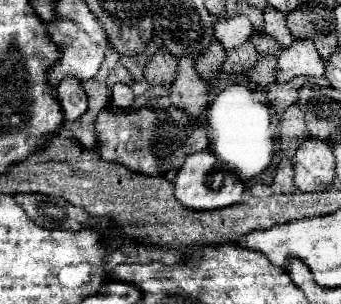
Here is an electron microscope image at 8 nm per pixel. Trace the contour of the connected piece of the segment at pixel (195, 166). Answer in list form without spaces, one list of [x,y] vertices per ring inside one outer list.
[[[199,151],[199,153],[191,153],[183,167],[179,169],[177,173],[177,179],[175,179],[175,197],[177,201],[187,207],[187,209],[193,209],[193,211],[207,211],[207,209],[221,209],[221,207],[227,207],[227,205],[233,205],[237,203],[241,197],[243,197],[243,191],[245,191],[245,185],[243,181],[235,175],[235,173],[225,173],[223,175],[223,185],[219,189],[213,189],[211,187],[211,181],[213,181],[213,175],[217,173],[217,167],[215,167],[215,157],[211,151]]]

